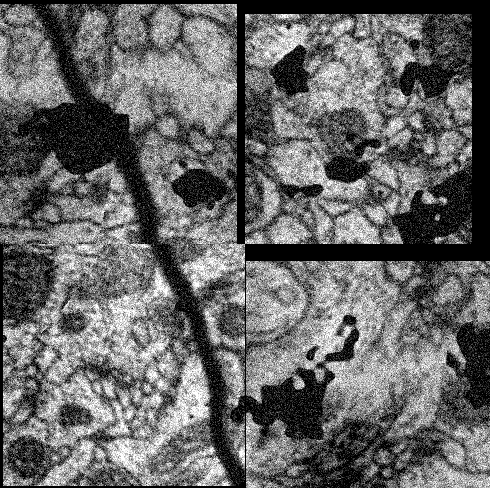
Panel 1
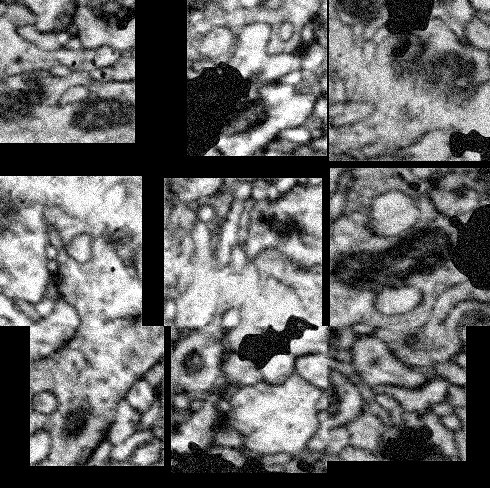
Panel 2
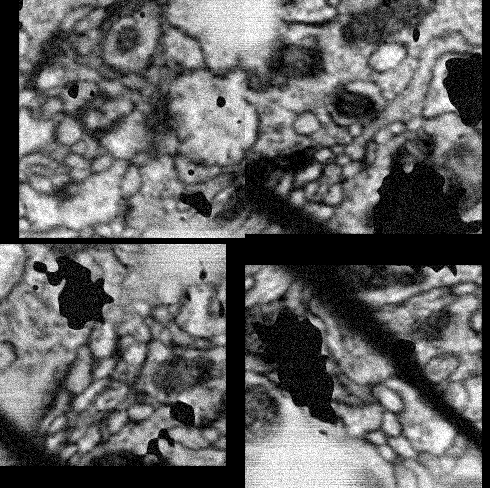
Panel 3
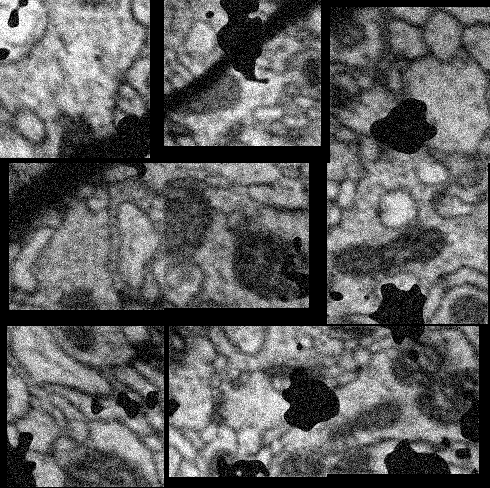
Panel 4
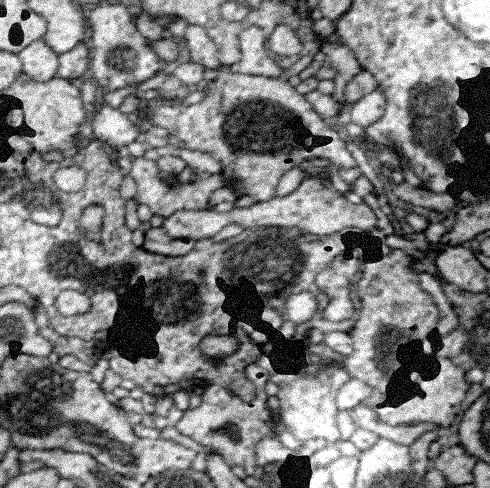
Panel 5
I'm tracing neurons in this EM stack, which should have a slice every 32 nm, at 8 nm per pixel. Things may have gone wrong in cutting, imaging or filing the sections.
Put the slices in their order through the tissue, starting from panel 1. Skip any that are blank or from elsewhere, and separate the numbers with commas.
1, 5, 4, 2, 3

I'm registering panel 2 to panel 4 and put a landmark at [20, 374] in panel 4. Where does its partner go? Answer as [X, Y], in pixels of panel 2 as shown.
[353, 384]

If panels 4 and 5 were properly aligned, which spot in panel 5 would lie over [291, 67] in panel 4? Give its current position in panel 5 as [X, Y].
[172, 106]

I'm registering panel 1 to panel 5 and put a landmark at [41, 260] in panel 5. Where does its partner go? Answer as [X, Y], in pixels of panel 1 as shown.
[215, 246]

